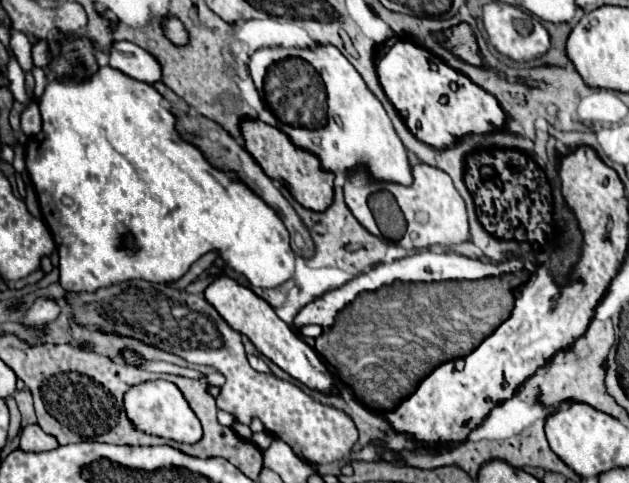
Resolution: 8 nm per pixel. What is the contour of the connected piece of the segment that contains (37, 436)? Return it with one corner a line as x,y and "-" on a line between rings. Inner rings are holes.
28,424
20,430
20,448
22,450
54,450
58,440
52,434
46,434
38,424

